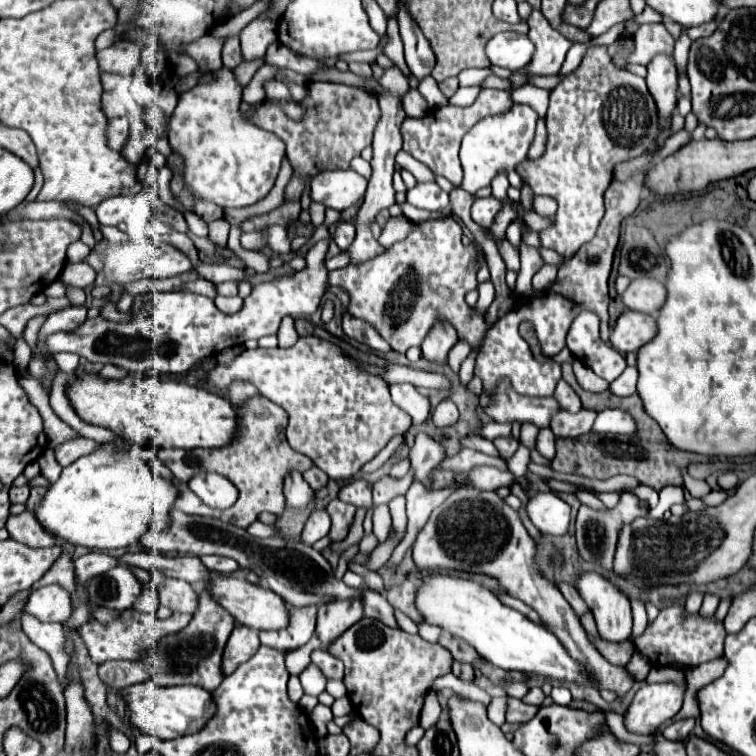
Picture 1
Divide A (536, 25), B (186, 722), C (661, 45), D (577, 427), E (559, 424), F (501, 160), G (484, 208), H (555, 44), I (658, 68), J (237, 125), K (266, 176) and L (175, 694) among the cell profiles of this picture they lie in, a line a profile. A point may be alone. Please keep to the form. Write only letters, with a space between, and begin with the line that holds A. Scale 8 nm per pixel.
A H
B L
C
D E
F
G
I
J K

